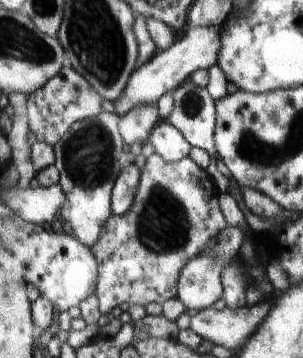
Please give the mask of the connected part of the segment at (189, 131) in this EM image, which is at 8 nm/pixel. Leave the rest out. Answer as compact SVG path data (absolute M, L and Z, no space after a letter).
M188 81L172 95L176 99L176 109L168 121L178 127L194 147L206 149L212 153L212 157L218 157L218 107L210 91L194 81Z

